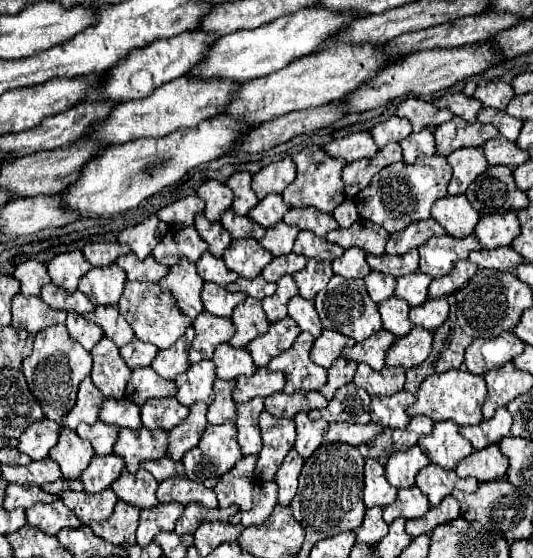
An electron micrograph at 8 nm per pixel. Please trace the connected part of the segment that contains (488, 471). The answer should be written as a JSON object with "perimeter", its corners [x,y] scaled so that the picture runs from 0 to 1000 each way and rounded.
{"perimeter":[[[934,796],[927,799],[912,799],[908,806],[886,810],[878,821],[871,821],[856,846],[874,857],[886,853],[897,864],[919,864],[919,860],[938,860],[946,857],[953,842],[953,824],[946,821],[946,814],[938,810]]]}

